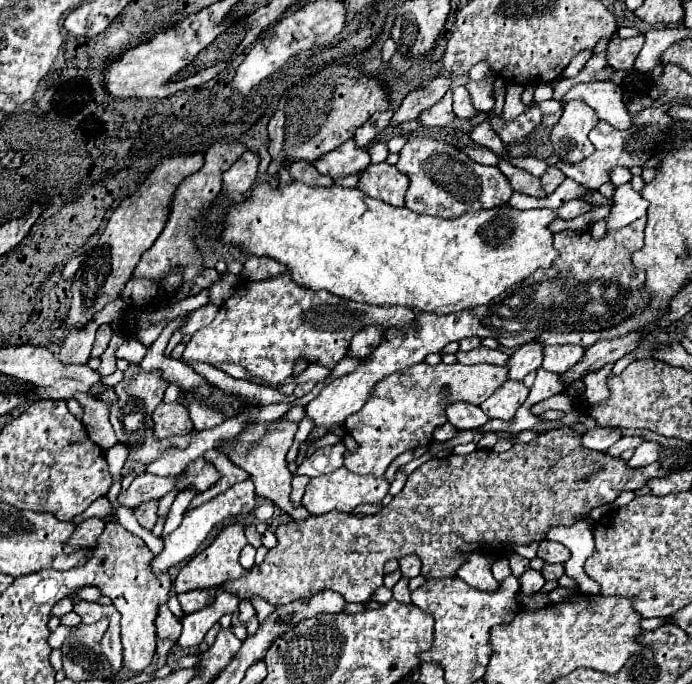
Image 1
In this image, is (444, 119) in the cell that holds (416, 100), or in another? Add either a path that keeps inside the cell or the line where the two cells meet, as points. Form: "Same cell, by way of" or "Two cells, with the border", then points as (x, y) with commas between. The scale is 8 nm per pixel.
Two cells, with the border (418, 119), (421, 113), (430, 109), (435, 103), (438, 103), (443, 98), (443, 95), (451, 90)

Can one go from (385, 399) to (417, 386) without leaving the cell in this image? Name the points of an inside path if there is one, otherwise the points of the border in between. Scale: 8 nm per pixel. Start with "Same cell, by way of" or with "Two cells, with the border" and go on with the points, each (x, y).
Same cell, by way of (395, 410)

